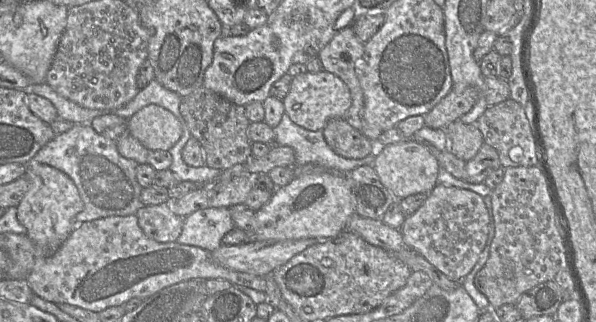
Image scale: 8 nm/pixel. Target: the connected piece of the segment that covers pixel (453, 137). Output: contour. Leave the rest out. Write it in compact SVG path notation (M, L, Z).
M454 121L444 128L447 150L464 161L472 159L484 144L481 132L475 124Z

